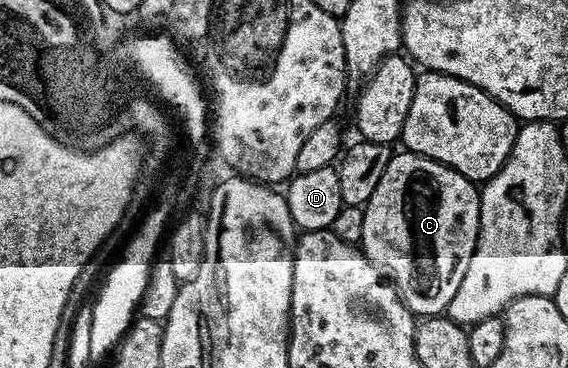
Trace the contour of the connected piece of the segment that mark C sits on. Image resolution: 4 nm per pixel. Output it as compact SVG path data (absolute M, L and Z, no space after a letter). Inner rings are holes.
M408 152L394 153L371 200L363 209L363 236L359 243L365 257L382 271L394 274L395 285L405 306L414 316L441 316L448 311L459 284L471 264L481 227L481 196L478 187L459 172L430 158Z

